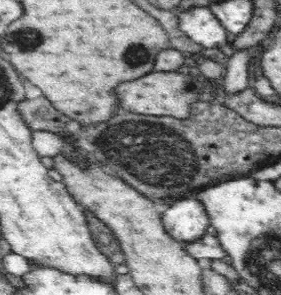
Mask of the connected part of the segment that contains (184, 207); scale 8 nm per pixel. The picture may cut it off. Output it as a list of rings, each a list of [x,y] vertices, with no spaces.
[[[194,197],[174,201],[162,214],[162,222],[167,233],[181,243],[200,239],[210,226],[203,203]]]

